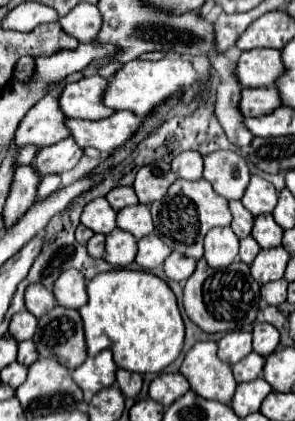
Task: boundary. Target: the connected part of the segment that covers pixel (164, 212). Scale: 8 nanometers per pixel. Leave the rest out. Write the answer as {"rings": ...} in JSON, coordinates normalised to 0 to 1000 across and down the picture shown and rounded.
{"rings":[[[597,425],[569,458],[508,487],[515,520],[522,520],[522,553],[583,591],[631,610],[678,615],[692,606],[692,558],[732,534],[780,534],[786,511],[773,496],[773,477],[746,468],[698,425],[631,430]]]}

